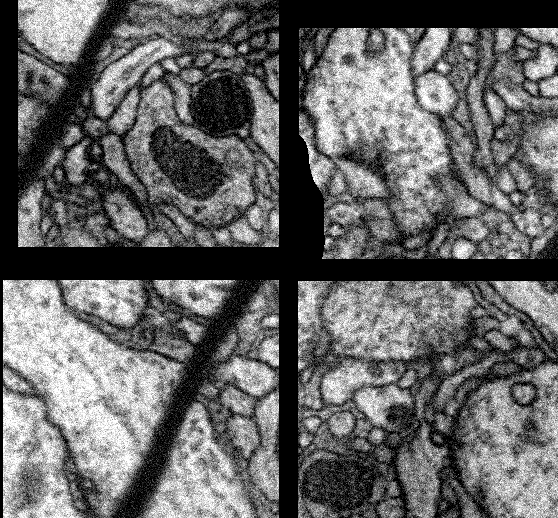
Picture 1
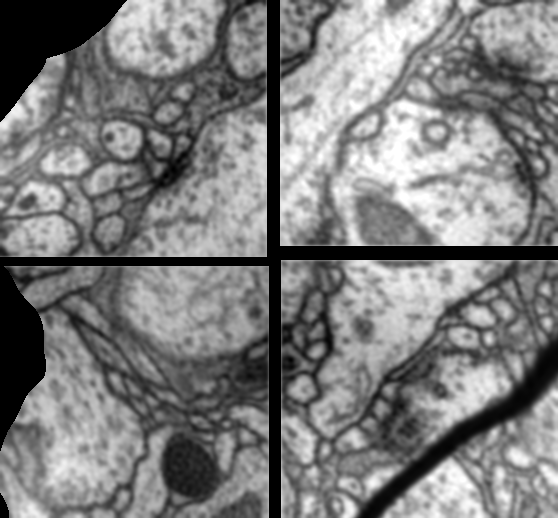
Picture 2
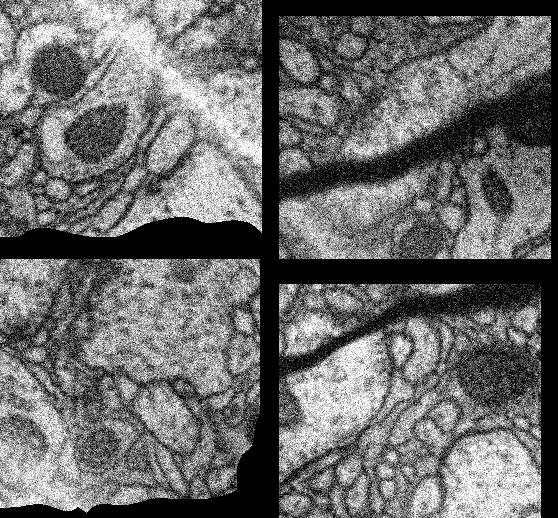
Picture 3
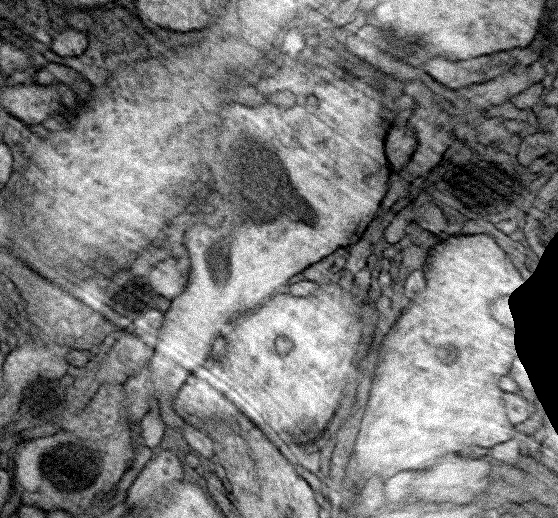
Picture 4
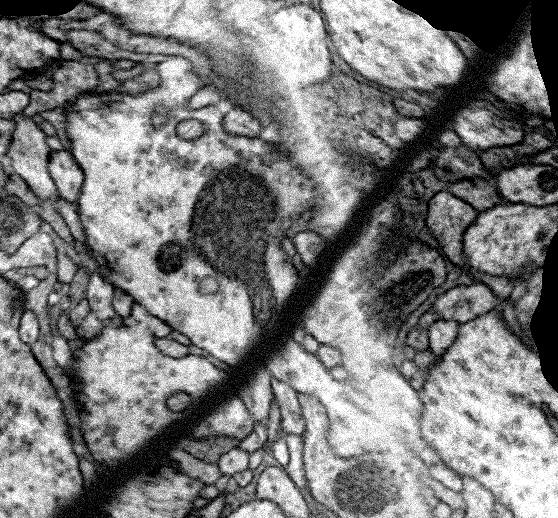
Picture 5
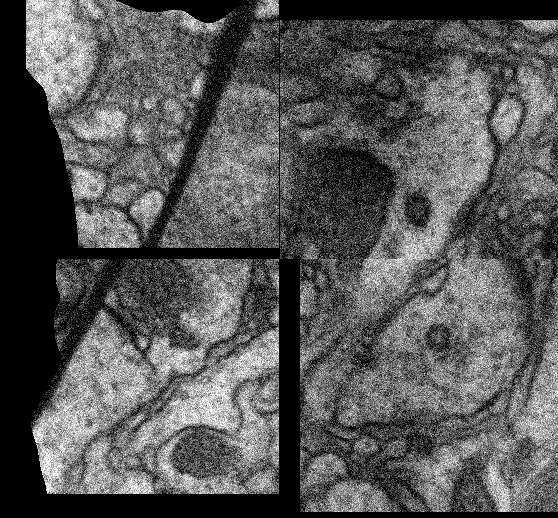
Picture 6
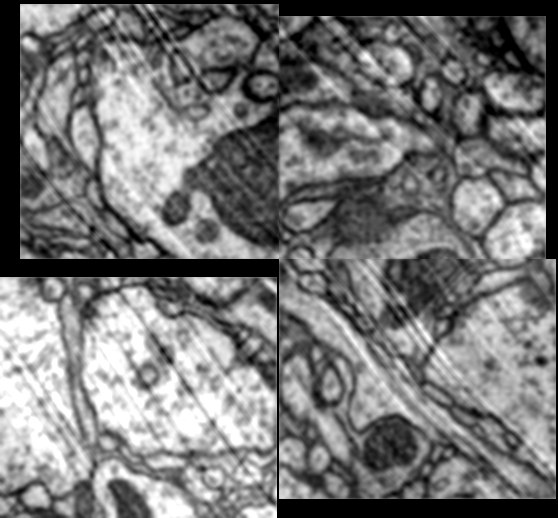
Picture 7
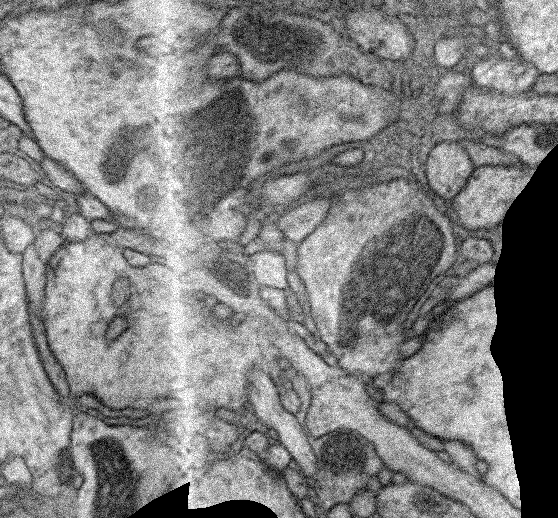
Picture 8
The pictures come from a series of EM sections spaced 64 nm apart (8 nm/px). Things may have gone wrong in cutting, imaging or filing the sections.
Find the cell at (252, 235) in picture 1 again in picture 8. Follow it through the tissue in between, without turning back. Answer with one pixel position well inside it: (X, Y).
(362, 504)

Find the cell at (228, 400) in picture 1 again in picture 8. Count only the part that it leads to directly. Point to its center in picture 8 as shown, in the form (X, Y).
(480, 155)

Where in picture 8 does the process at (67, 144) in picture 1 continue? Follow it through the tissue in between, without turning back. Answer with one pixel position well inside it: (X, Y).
(220, 435)

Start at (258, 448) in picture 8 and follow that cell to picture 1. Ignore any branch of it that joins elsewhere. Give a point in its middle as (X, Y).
(123, 216)

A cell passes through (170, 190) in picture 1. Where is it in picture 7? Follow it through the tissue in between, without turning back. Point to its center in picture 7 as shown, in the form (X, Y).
(387, 458)

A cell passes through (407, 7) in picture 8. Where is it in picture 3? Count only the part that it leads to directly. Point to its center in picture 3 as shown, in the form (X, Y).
(364, 25)

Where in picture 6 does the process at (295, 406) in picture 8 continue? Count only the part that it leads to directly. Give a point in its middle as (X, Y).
(272, 399)

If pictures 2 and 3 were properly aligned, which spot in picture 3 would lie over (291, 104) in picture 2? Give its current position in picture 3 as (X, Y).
(470, 68)

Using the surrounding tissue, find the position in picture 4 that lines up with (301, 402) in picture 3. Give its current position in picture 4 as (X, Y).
(310, 202)

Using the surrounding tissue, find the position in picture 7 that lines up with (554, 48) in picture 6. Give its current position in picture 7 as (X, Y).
(39, 52)

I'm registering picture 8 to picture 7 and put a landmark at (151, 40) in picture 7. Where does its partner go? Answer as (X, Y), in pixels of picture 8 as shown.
(70, 13)

